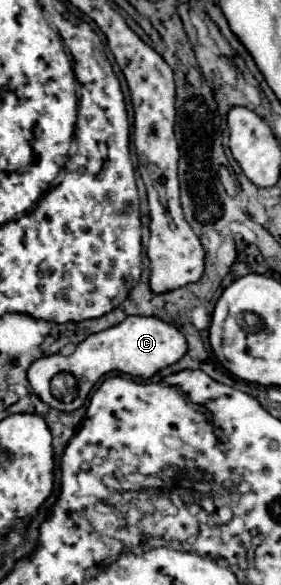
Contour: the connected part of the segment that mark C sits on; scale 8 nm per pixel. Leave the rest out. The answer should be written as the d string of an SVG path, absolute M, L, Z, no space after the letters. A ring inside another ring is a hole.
M129 315L125 321L121 321L121 323L117 323L115 327L109 327L109 329L105 329L105 331L99 331L99 333L93 333L93 335L89 335L85 341L81 341L79 345L77 345L77 349L69 355L69 357L65 357L65 355L59 355L59 353L55 353L55 355L49 355L49 357L41 357L41 359L37 359L37 361L33 361L31 363L31 367L29 367L29 371L27 371L27 379L29 379L29 385L31 385L31 389L33 389L33 393L43 401L43 403L47 403L49 407L53 407L53 409L57 409L57 411L75 411L75 409L79 409L83 403L85 403L85 399L87 399L87 395L91 393L91 389L93 389L93 385L105 375L105 373L109 373L109 371L121 371L121 373L129 373L129 375L133 375L133 377L143 377L143 379L149 379L155 371L159 371L159 369L163 369L163 367L167 367L167 365L173 365L173 363L177 363L183 355L185 355L185 351L187 351L187 343L185 343L185 337L181 335L181 331L177 329L177 327L173 327L173 325L169 325L169 323L165 323L165 321L161 321L161 319L157 319L157 317L143 317L143 315ZM61 375L61 383L57 383L57 385L51 385L51 379L53 377L59 377Z

